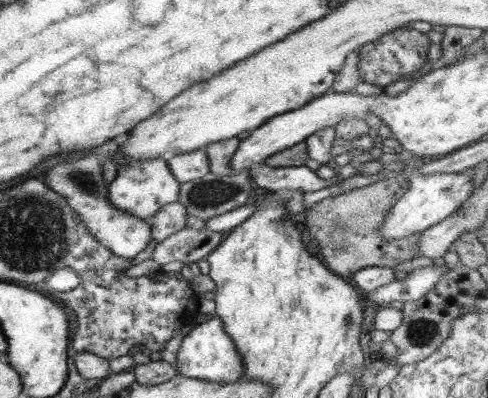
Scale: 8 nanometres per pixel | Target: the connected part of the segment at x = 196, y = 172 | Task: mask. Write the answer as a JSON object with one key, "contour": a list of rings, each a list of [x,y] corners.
{"contour":[[[204,148],[173,155],[166,162],[179,184],[201,178],[210,172],[210,163]]]}

